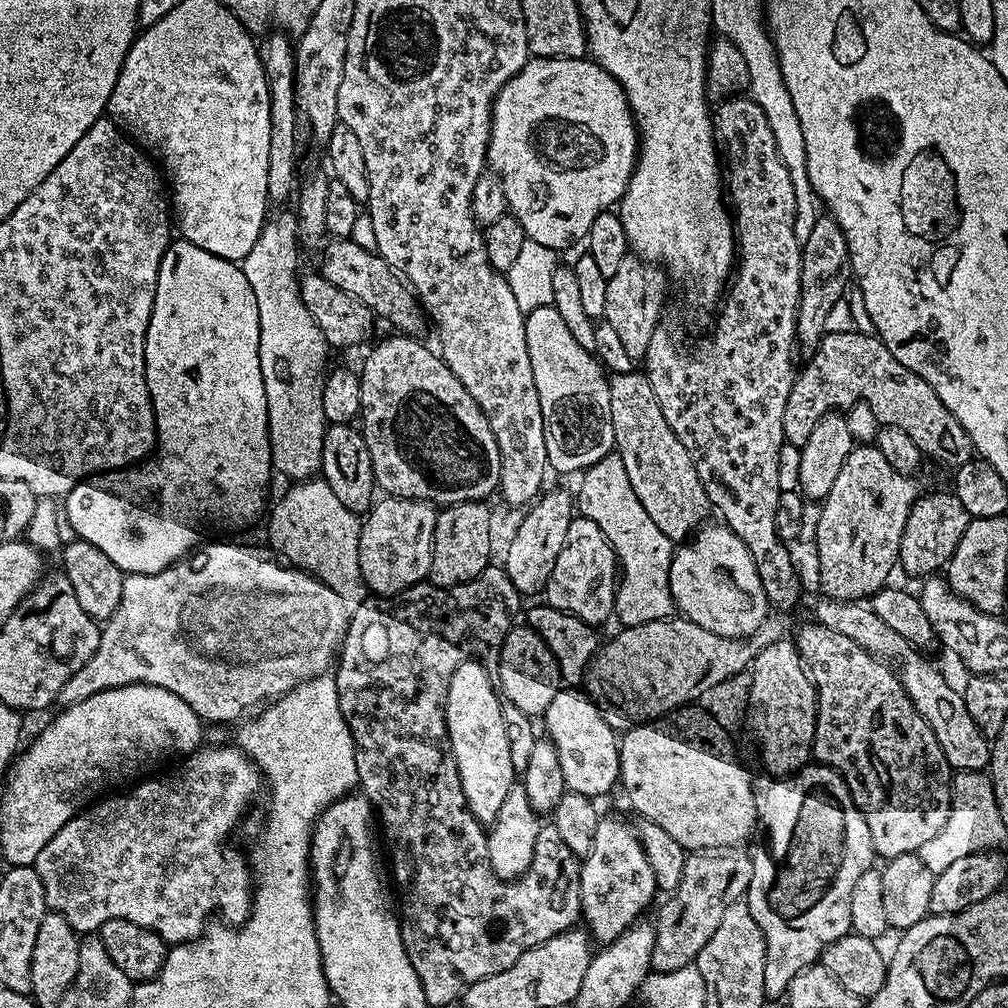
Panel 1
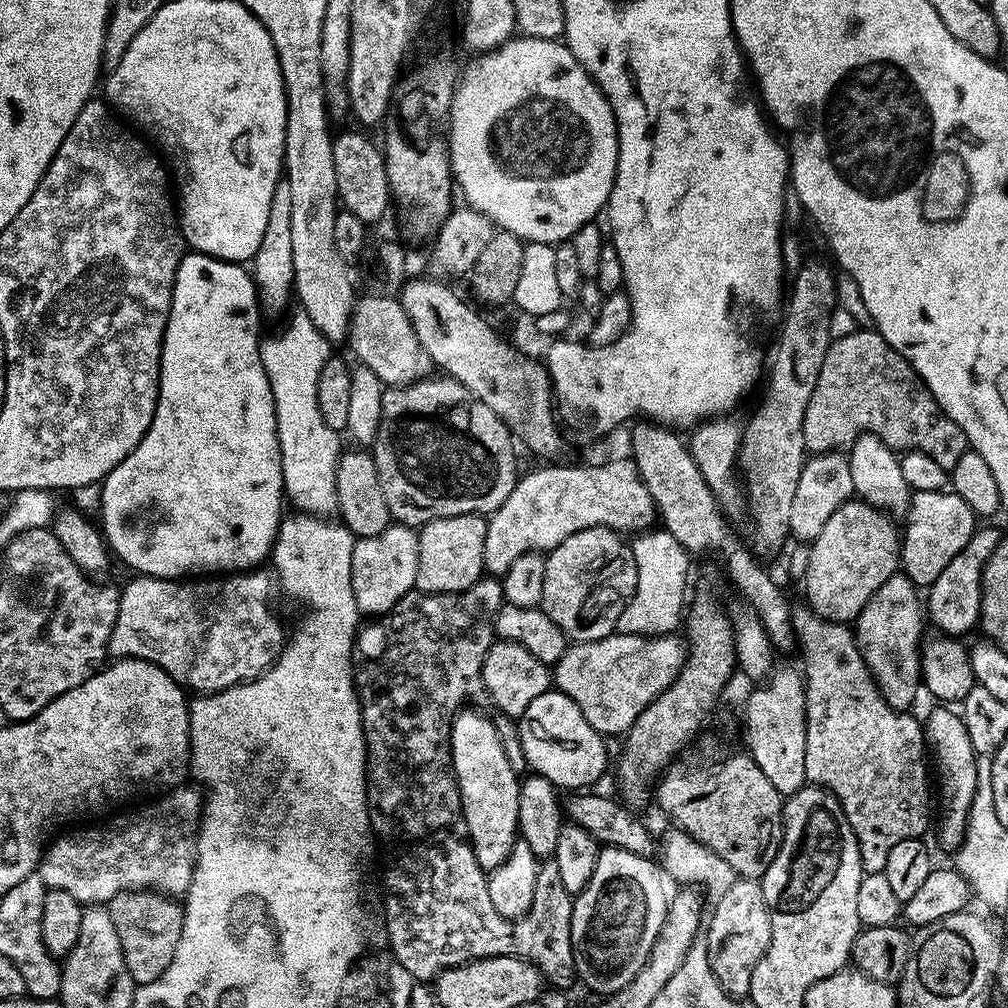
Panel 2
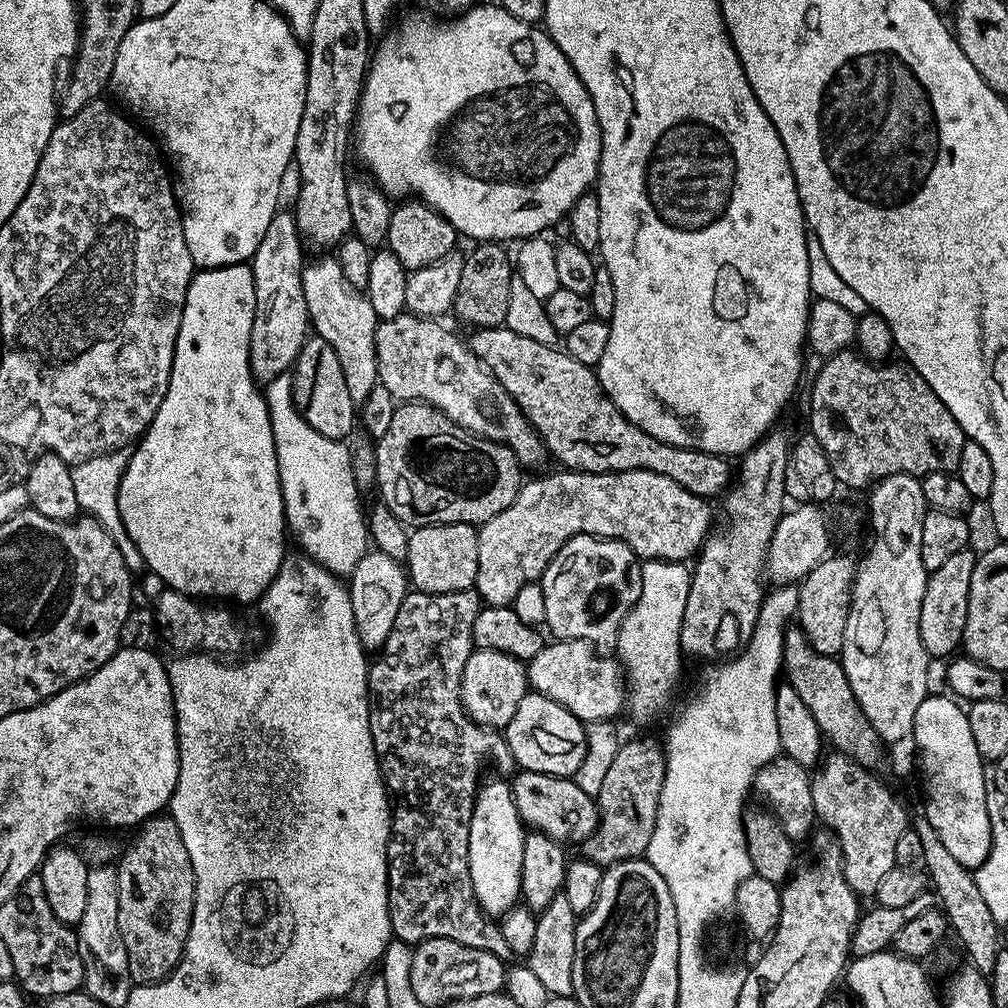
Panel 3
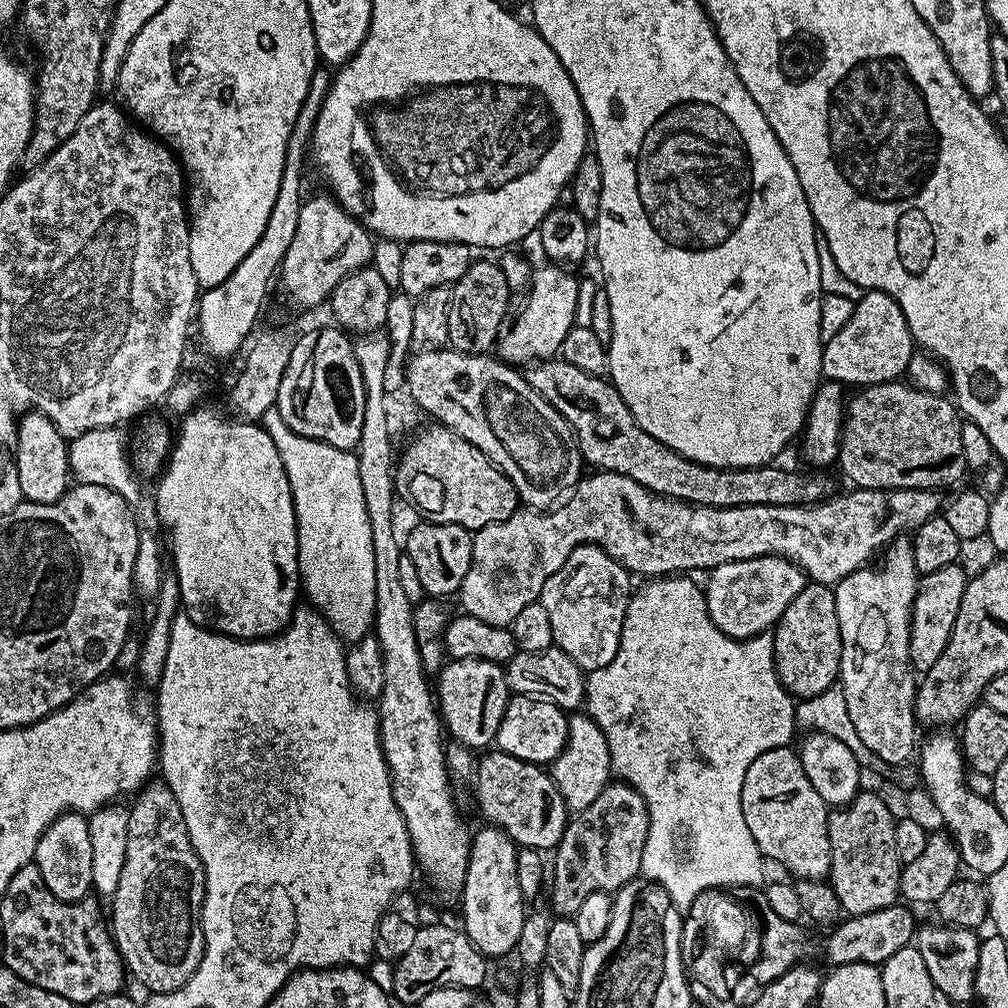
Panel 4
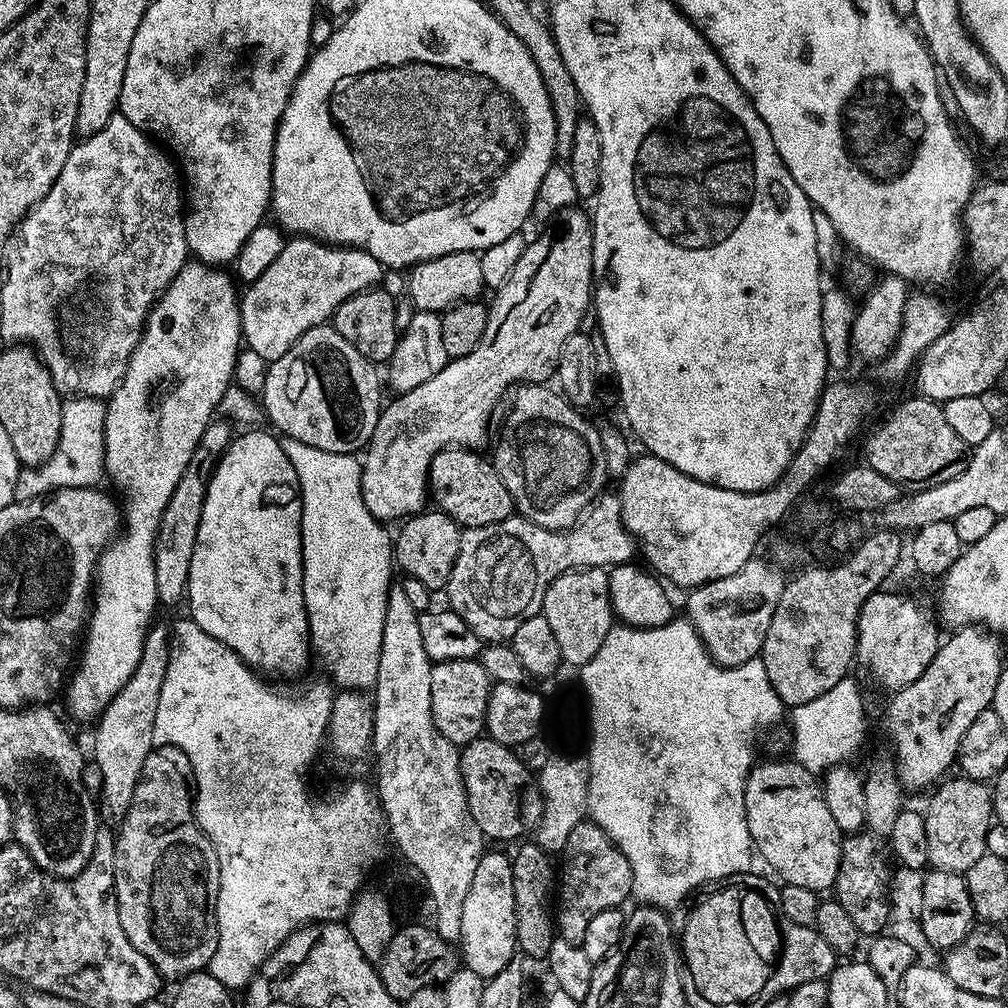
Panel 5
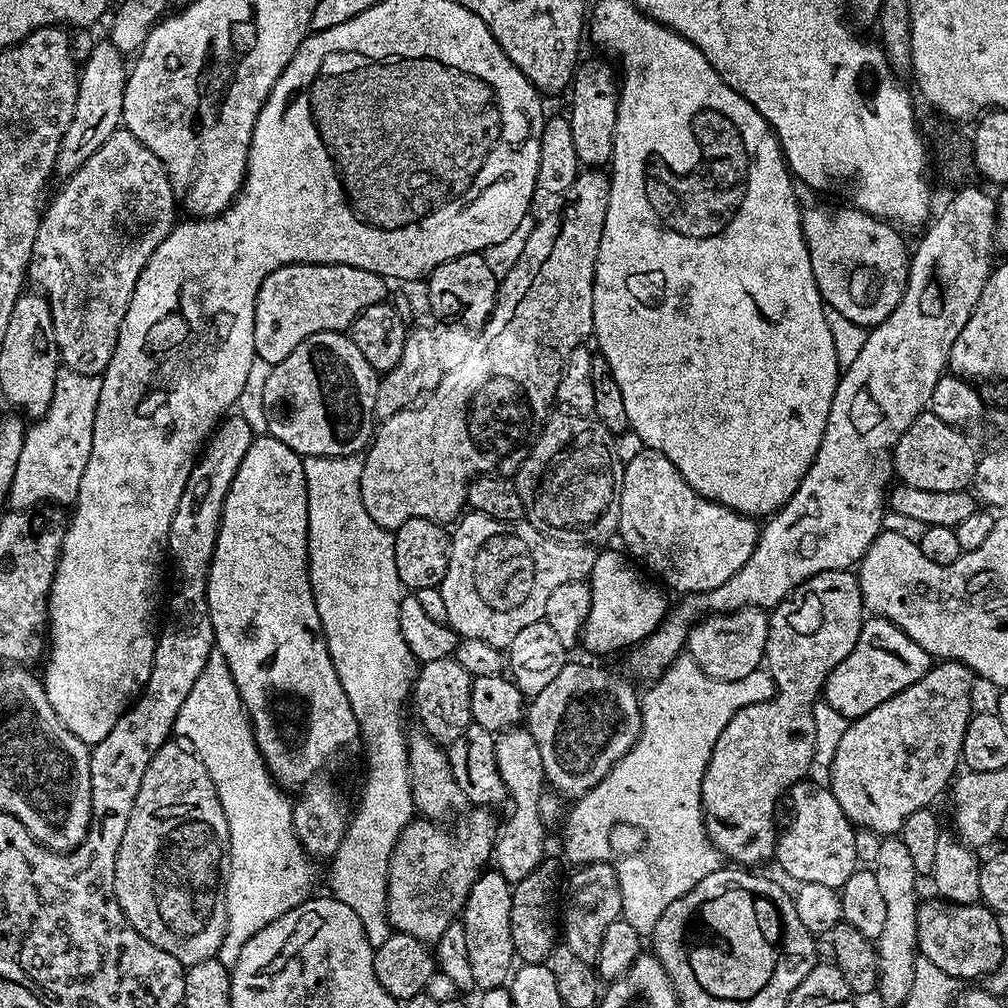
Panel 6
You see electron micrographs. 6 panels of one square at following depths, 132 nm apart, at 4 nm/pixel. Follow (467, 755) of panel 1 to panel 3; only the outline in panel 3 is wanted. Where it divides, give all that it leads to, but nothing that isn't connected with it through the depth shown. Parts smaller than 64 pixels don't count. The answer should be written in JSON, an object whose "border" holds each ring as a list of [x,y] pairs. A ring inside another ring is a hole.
{"border":[[[492,778],[489,784],[479,785],[476,805],[470,818],[468,869],[480,911],[489,918],[503,918],[521,899],[522,846],[526,825],[520,820],[518,806],[514,806],[511,783]]]}

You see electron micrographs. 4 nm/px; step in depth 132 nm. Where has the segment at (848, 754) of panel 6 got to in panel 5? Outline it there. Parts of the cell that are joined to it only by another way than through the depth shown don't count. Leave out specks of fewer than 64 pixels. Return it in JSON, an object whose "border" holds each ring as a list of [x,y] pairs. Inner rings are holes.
{"border":[[[964,626],[953,632],[956,633],[941,643],[930,666],[926,666],[926,670],[915,682],[891,693],[892,701],[884,712],[884,724],[888,727],[888,736],[892,739],[893,750],[896,751],[894,763],[900,773],[901,784],[908,790],[931,789],[949,775],[948,767],[956,764],[962,734],[966,734],[970,722],[974,722],[974,718],[978,718],[982,710],[992,707],[994,686],[998,686],[1000,671],[1006,666],[1006,660],[1000,653],[1001,641],[993,633],[980,626]]]}

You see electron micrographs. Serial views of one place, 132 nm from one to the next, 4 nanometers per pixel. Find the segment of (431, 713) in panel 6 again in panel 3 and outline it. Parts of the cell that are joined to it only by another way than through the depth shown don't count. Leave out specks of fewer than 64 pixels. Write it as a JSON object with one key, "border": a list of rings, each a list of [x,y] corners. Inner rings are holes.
{"border":[[[476,648],[470,658],[466,658],[466,670],[462,670],[460,697],[466,714],[476,724],[503,730],[510,718],[514,718],[518,702],[522,702],[522,698],[528,695],[529,691],[525,661],[489,648]]]}

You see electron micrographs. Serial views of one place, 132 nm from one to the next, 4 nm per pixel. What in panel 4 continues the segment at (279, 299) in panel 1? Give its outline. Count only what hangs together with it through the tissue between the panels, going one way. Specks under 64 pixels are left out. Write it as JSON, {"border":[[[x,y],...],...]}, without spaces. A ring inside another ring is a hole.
{"border":[[[277,408],[266,410],[262,426],[270,438],[274,438],[274,446],[278,446],[278,454],[282,458],[282,466],[286,470],[286,478],[290,482],[292,501],[296,511],[296,541],[298,554],[296,561],[300,563],[300,583],[303,595],[308,595],[307,603],[326,618],[326,622],[337,636],[344,642],[355,642],[369,635],[376,619],[376,599],[374,598],[374,546],[370,543],[370,520],[366,518],[366,502],[362,499],[362,484],[358,479],[358,462],[355,451],[346,448],[331,448],[317,440],[306,438],[290,426],[282,418]]]}

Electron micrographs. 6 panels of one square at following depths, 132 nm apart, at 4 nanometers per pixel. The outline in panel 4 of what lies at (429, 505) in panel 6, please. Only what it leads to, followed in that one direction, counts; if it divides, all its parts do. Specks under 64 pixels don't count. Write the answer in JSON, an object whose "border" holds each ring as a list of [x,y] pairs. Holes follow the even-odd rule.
{"border":[[[551,262],[537,267],[523,293],[524,301],[502,322],[496,339],[495,351],[499,359],[513,366],[531,365],[537,360],[555,357],[562,346],[562,338],[574,327],[576,307],[580,304],[580,284],[571,276],[569,269]]]}

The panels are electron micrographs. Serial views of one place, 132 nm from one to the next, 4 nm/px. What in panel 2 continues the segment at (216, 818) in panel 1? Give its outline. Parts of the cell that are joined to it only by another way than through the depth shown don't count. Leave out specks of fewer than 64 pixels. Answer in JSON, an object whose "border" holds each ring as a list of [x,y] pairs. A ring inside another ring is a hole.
{"border":[[[181,786],[173,788],[163,794],[155,797],[156,801],[153,804],[144,804],[141,808],[136,808],[133,812],[124,812],[121,816],[113,818],[109,824],[96,824],[93,828],[80,828],[77,832],[68,832],[65,836],[60,836],[56,841],[49,843],[43,849],[38,871],[42,882],[47,888],[54,890],[66,890],[66,894],[70,894],[72,898],[78,901],[82,906],[89,904],[107,905],[108,901],[113,900],[119,892],[134,892],[137,890],[151,890],[153,892],[163,892],[173,898],[180,898],[187,893],[189,886],[192,885],[192,875],[194,874],[194,866],[196,865],[196,836],[200,833],[200,818],[205,802],[205,797],[202,795],[201,789],[188,788],[189,786]]]}

